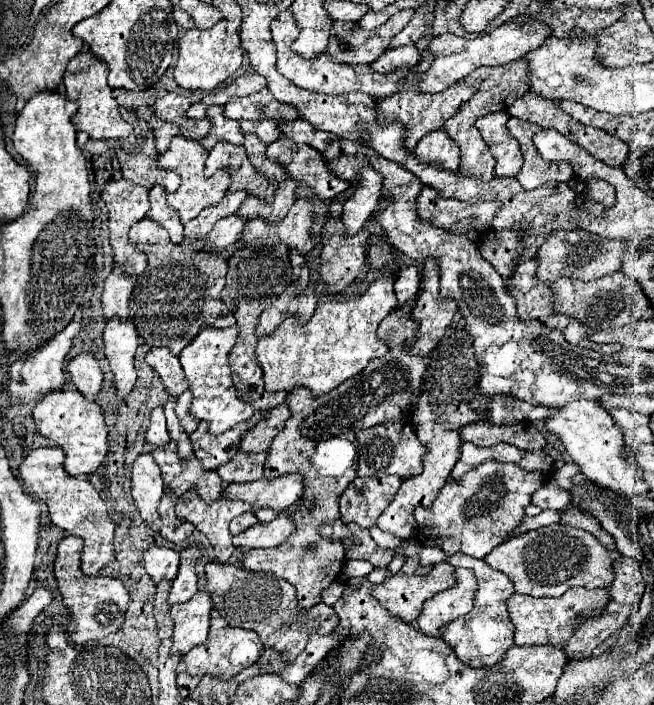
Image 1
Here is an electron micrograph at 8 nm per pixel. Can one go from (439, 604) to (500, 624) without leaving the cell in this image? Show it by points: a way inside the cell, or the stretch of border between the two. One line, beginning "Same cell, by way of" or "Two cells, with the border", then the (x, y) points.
Two cells, with the border (440, 637), (442, 629), (447, 624), (460, 618), (460, 615), (468, 614), (473, 609), (474, 595), (477, 592), (477, 578), (475, 578), (475, 575)

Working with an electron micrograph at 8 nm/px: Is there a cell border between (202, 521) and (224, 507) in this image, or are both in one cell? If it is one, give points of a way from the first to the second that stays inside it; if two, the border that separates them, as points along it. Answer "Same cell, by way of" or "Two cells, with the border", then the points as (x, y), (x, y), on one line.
Same cell, by way of (217, 505)

